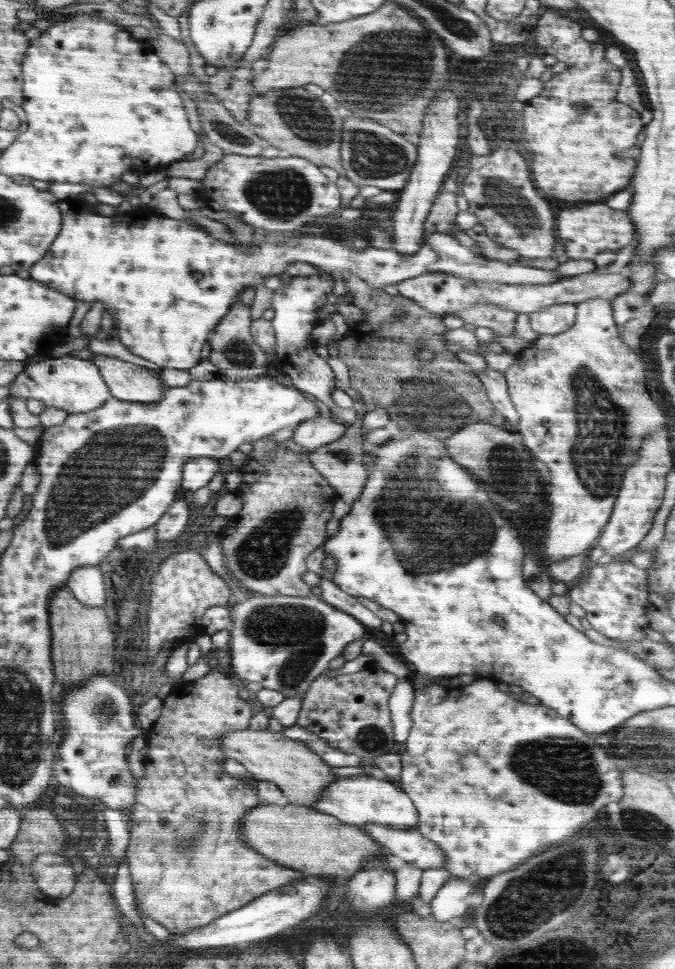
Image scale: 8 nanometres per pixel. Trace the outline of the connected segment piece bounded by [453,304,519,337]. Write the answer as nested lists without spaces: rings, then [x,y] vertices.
[[[477,304],[453,313],[465,323],[473,324],[478,328],[490,328],[497,336],[513,336],[514,324],[518,313],[505,310],[494,304]]]

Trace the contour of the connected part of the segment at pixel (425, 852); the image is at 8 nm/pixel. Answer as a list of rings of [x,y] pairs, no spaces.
[[[364,824],[368,835],[380,844],[389,855],[396,855],[418,868],[444,868],[446,854],[416,829],[400,830],[382,824]]]

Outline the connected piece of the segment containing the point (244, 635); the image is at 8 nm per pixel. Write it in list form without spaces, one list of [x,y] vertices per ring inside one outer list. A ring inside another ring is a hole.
[[[260,594],[245,595],[244,600],[236,602],[230,612],[224,606],[207,608],[201,620],[201,626],[207,634],[213,635],[220,628],[230,630],[230,652],[232,676],[238,676],[243,682],[259,682],[262,688],[269,688],[294,697],[298,693],[306,694],[314,679],[328,672],[330,660],[338,658],[347,644],[360,640],[366,634],[365,626],[350,614],[314,596],[266,596]]]

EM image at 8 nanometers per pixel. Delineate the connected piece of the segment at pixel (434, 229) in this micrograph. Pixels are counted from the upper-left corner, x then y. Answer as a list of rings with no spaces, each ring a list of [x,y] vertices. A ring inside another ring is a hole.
[[[441,191],[434,201],[434,205],[428,213],[428,217],[424,219],[424,236],[422,237],[422,244],[426,238],[432,234],[448,234],[454,237],[454,226],[456,226],[456,214],[459,210],[456,207],[456,200],[458,195],[452,192]]]

